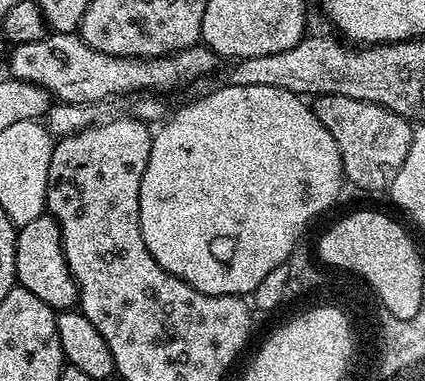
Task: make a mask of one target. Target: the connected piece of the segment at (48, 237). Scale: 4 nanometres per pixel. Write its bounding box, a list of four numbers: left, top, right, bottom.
[16,212,78,310]

